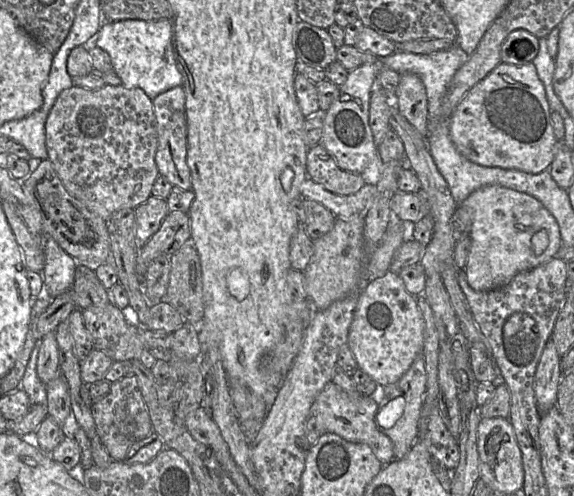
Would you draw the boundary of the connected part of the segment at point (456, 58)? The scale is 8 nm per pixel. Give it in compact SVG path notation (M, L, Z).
M454 44L431 54L396 51L379 59L383 67L400 74L413 73L422 80L427 94L428 115L431 116L440 107L454 74L468 57L462 48Z

